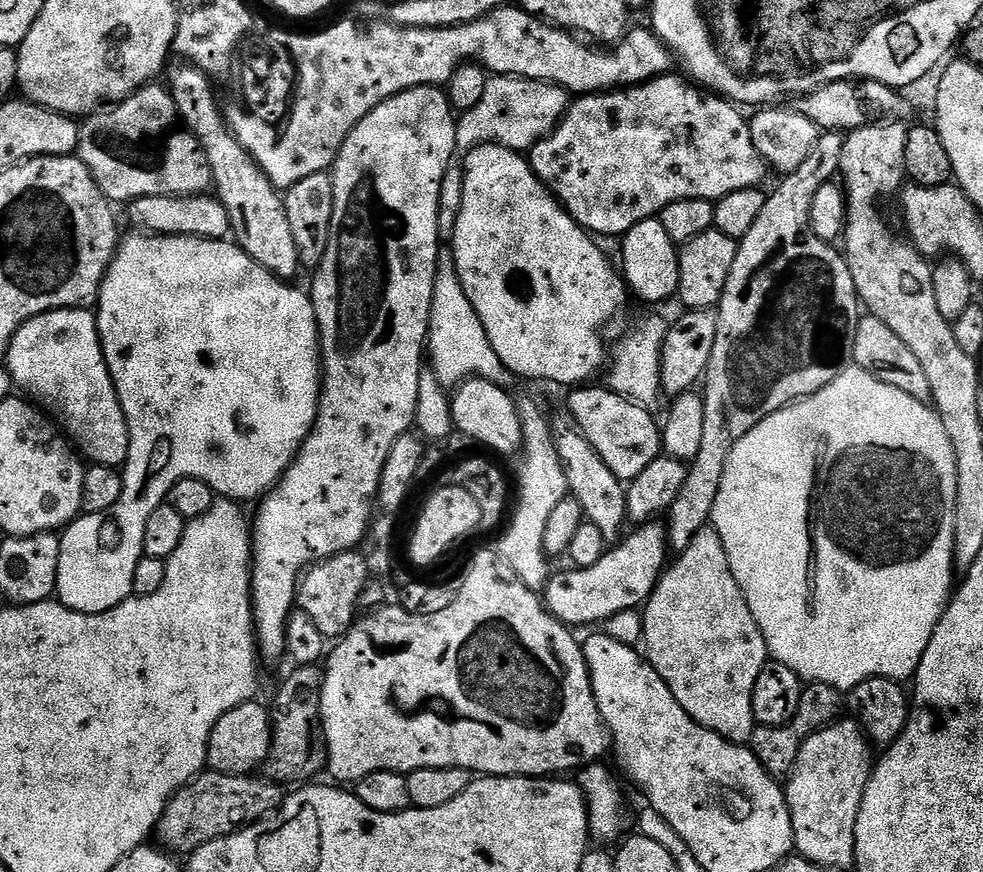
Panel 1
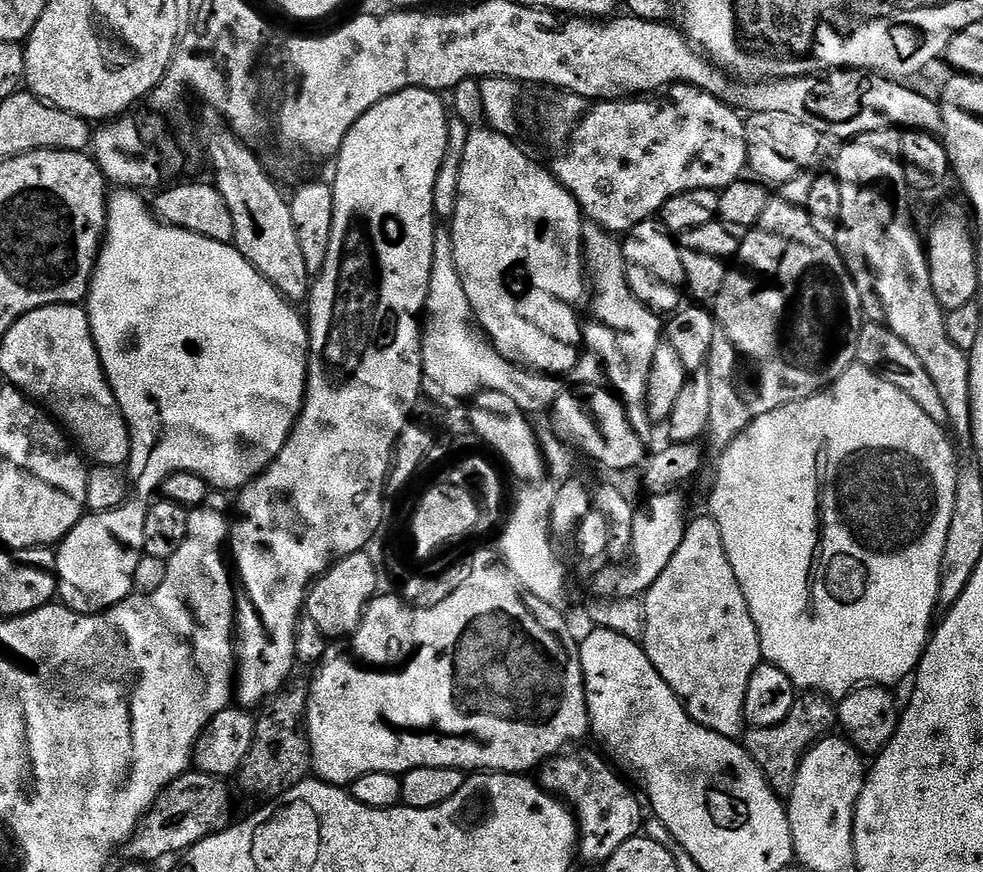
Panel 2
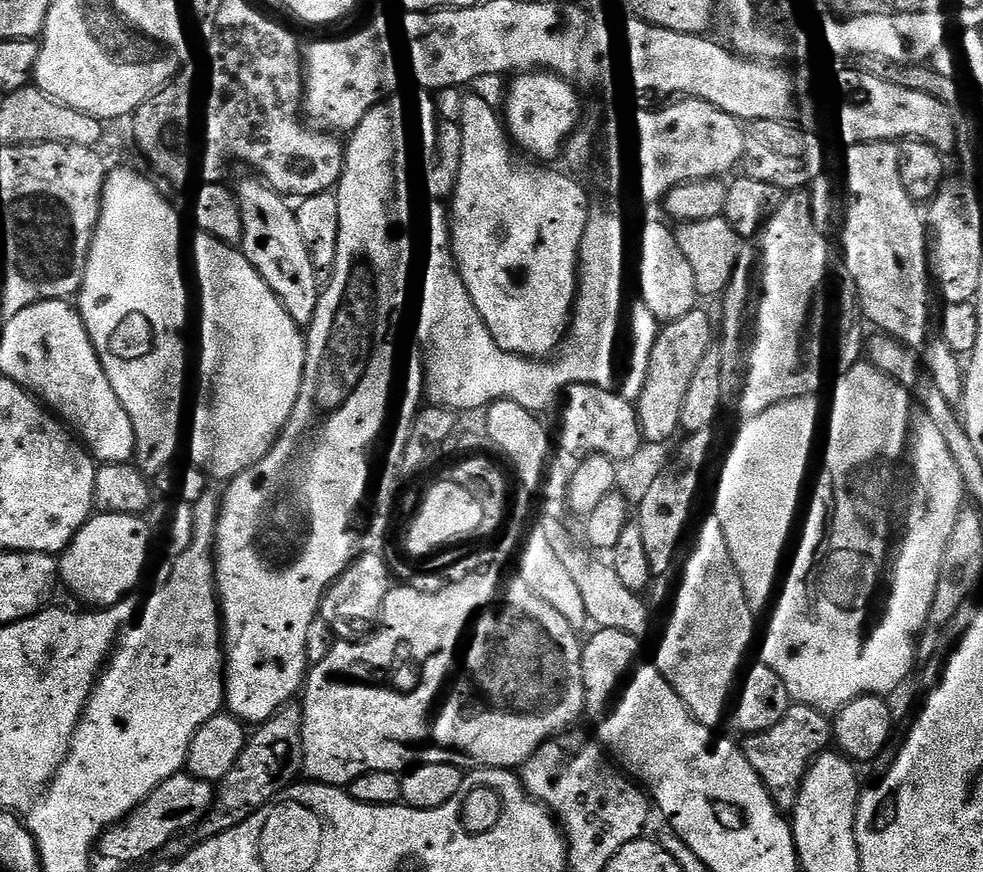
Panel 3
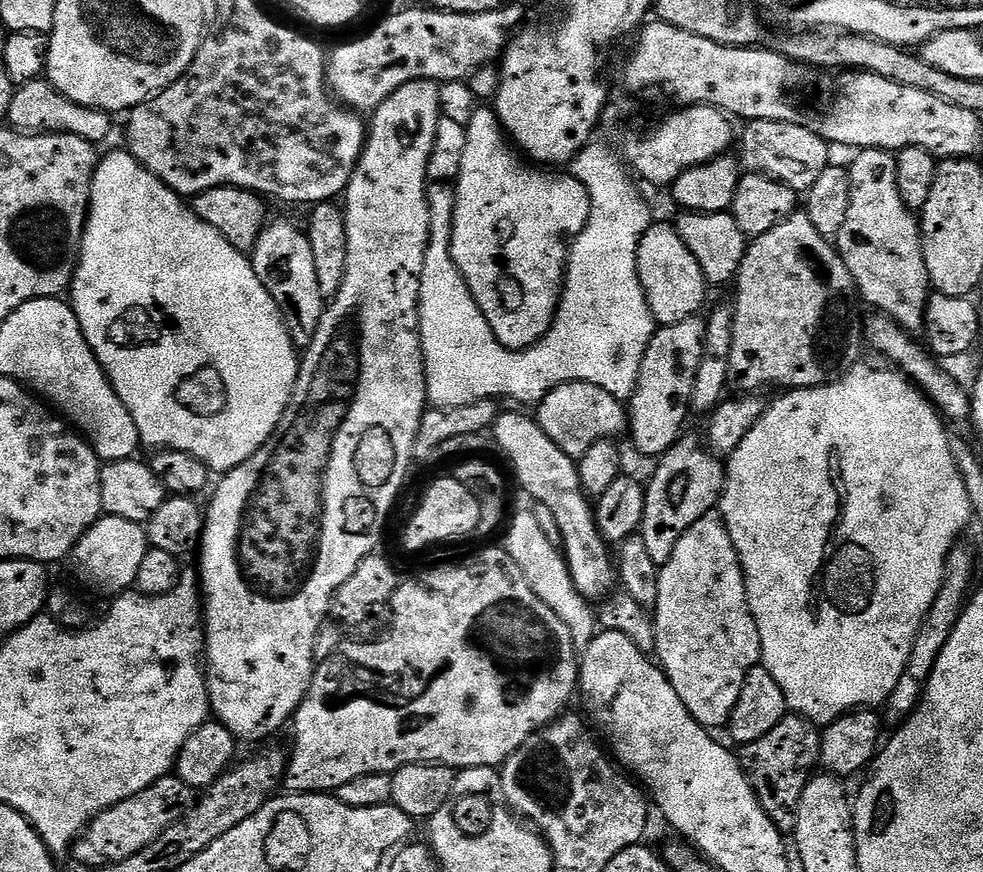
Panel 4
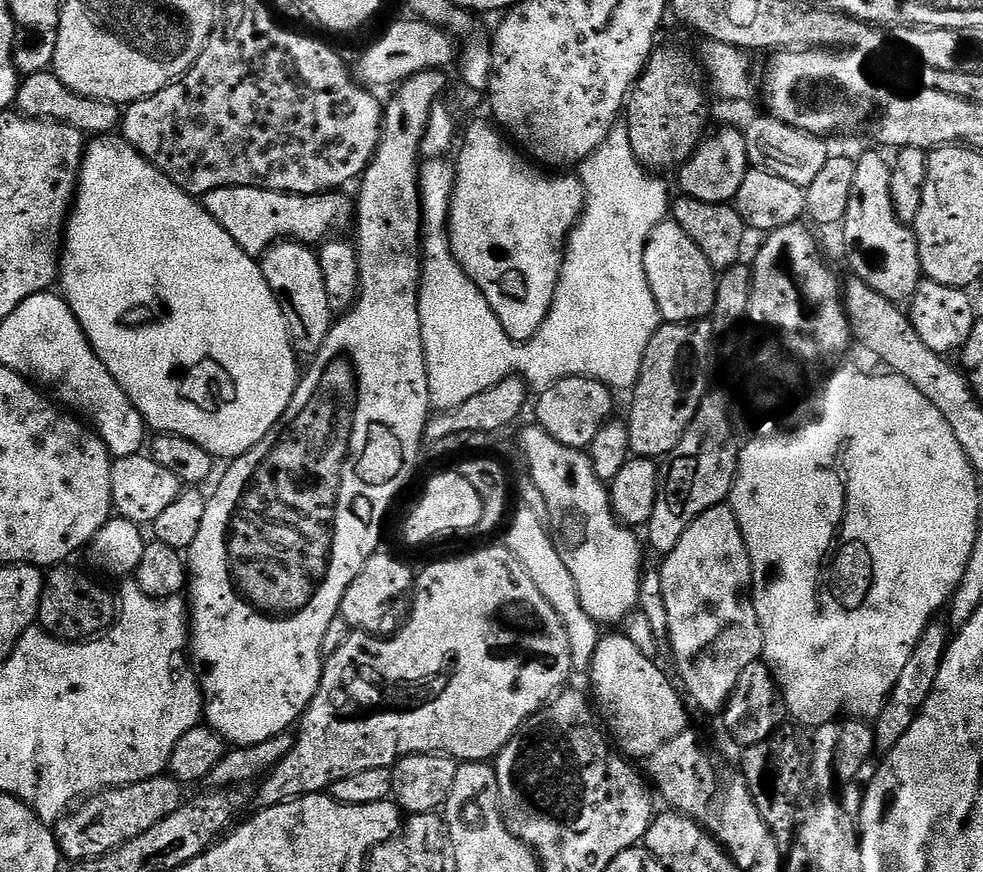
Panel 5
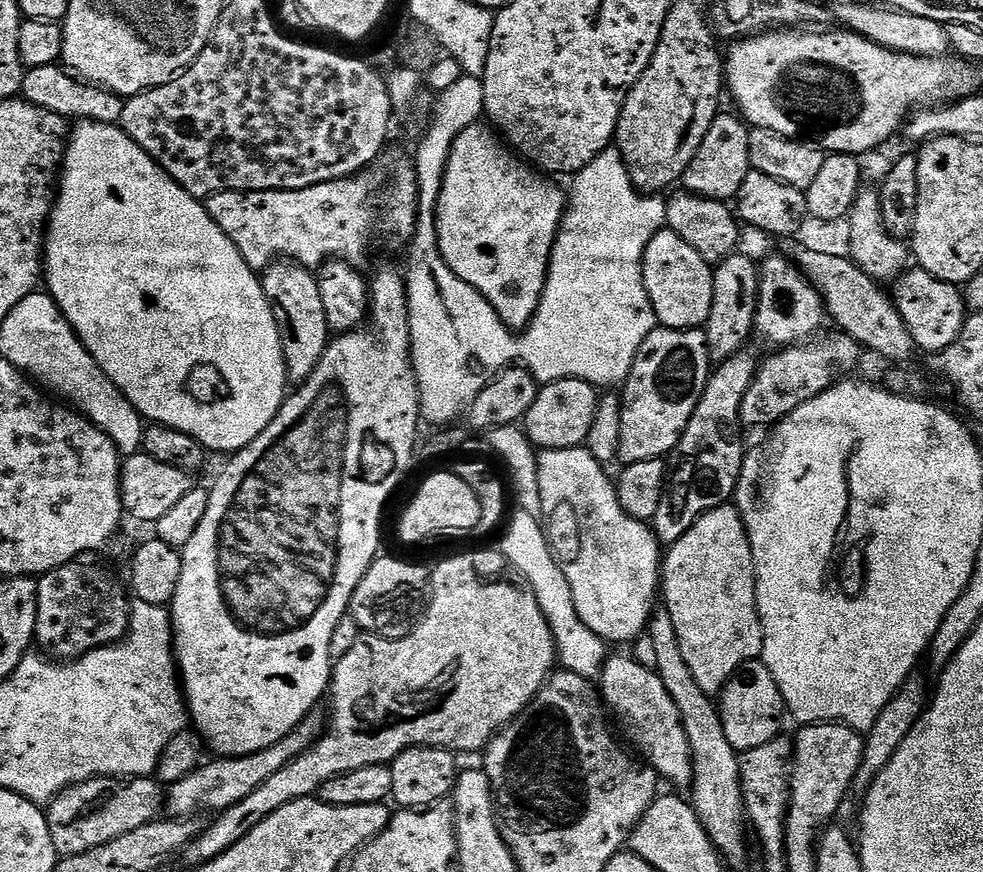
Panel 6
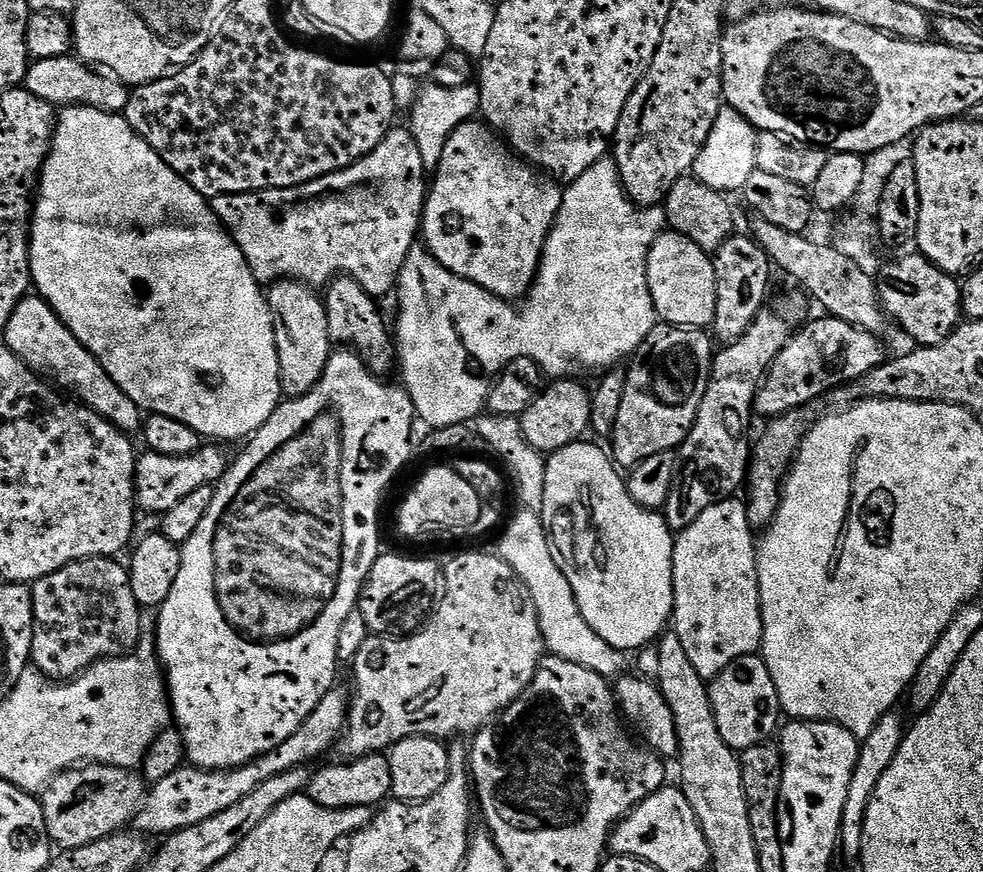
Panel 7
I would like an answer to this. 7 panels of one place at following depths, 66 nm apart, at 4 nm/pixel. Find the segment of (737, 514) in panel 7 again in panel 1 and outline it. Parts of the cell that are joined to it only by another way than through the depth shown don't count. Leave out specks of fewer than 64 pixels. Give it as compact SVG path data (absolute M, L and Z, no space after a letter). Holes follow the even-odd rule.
M709 526L698 530L698 534L694 534L690 546L686 546L686 550L679 553L675 559L665 567L660 583L656 585L651 596L648 597L643 605L643 655L648 663L651 664L652 669L660 675L662 682L666 682L666 686L670 690L670 694L674 694L678 706L682 706L682 710L686 710L686 714L690 714L690 718L694 722L698 722L706 730L718 734L723 740L727 740L729 744L747 745L751 741L752 731L758 727L754 718L754 710L752 709L754 682L758 682L758 674L762 674L764 665L769 663L770 660L768 647L762 638L762 630L758 630L758 622L754 622L754 614L750 614L750 606L746 606L746 598L730 570L730 562L726 558L726 550L722 546L722 538L716 533L715 528Z

